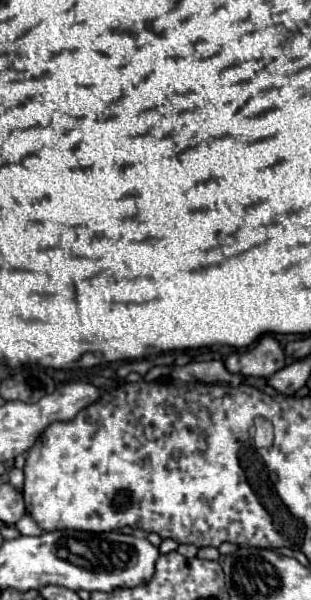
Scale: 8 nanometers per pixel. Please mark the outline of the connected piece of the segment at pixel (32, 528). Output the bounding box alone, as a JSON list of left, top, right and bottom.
[16,513,43,536]

